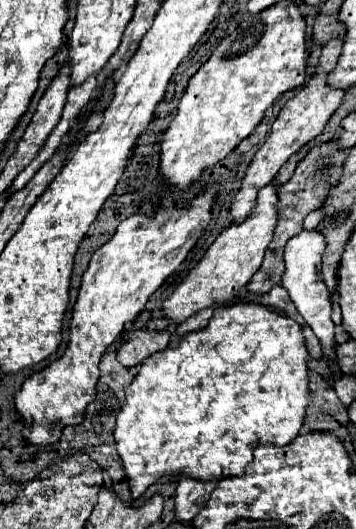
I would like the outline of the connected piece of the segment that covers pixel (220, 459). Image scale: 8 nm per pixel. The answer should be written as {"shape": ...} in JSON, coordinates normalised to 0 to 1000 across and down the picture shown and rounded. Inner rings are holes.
{"shape":[[[713,571],[607,582],[584,616],[511,635],[494,658],[466,658],[410,677],[354,733],[354,756],[320,809],[326,847],[371,941],[388,945],[449,900],[506,896],[567,911],[674,900],[708,873],[719,843],[815,839],[848,809],[871,752],[865,681],[871,669],[854,654],[848,620],[820,601]]]}

